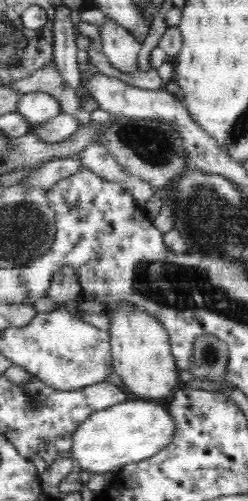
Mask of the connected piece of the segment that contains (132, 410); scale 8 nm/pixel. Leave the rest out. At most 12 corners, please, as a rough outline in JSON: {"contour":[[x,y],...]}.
{"contour":[[127,400],[73,434],[72,457],[106,473],[168,446],[165,405]]}

